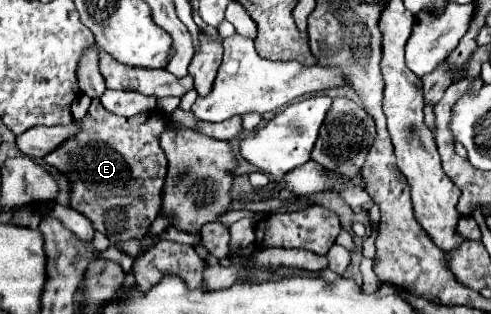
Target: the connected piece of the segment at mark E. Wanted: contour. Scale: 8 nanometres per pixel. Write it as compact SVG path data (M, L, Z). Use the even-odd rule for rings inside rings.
M94 99L88 113L82 119L78 119L76 125L80 127L80 131L72 139L66 139L60 147L56 147L56 151L48 153L48 157L44 157L46 165L58 169L62 175L68 177L68 181L70 181L70 207L74 207L76 211L86 215L92 221L94 229L104 233L112 243L139 239L142 241L140 251L146 250L160 239L170 239L176 243L194 245L196 239L192 235L186 235L186 233L172 229L172 227L168 227L166 231L150 240L144 240L150 236L150 223L158 215L160 193L162 193L164 179L166 179L168 161L166 161L164 149L160 147L160 135L170 127L168 115L160 109L152 109L152 111L144 111L140 115L134 115L134 117L118 117L118 115L112 115L110 111L106 111L102 107L100 99Z

